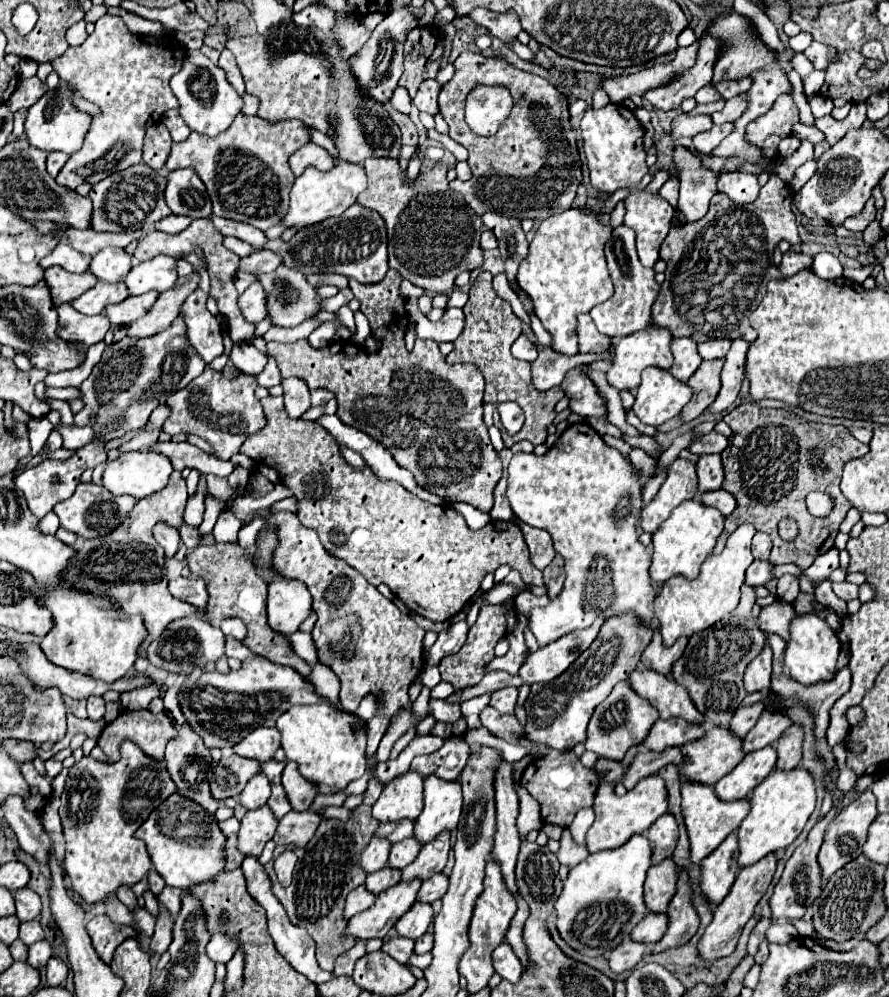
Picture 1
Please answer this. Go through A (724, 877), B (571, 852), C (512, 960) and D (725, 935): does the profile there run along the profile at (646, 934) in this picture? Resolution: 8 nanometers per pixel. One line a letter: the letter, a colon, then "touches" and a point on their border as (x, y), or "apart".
A: apart
B: apart
C: apart
D: apart

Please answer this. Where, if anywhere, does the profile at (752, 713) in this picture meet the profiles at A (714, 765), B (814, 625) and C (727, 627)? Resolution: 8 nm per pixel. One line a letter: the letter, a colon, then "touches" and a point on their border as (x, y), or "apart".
A: touches (735, 733)
B: apart
C: touches (732, 715)

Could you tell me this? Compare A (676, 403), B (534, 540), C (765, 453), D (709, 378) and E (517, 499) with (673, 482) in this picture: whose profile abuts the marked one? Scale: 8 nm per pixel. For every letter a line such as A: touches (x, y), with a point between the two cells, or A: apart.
A: apart
B: apart
C: apart
D: apart
E: touches (638, 519)

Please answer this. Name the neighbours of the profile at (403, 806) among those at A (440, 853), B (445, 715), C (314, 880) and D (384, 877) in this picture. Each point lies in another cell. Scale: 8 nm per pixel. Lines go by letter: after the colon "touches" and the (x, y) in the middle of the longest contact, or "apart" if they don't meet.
A: apart
B: apart
C: touches (373, 804)
D: apart

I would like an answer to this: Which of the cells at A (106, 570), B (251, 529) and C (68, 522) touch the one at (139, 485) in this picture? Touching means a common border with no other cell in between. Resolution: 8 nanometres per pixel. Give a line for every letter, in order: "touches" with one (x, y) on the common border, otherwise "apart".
A: touches (160, 489)
B: apart
C: touches (118, 494)

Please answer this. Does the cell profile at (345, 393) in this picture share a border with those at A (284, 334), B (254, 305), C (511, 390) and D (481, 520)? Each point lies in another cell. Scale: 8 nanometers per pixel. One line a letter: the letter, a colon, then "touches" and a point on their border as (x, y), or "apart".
A: touches (287, 342)
B: apart
C: touches (477, 369)
D: touches (471, 505)

